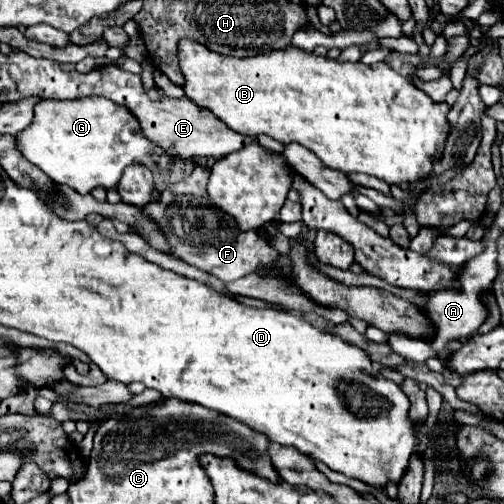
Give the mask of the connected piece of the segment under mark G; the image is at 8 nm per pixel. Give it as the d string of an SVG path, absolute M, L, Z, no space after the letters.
M83 97L75 101L41 99L35 105L33 123L17 135L19 151L37 165L53 183L67 185L73 191L87 195L95 187L117 187L123 169L129 165L143 165L149 171L169 171L175 157L153 145L143 133L141 125L129 109L113 105L105 97Z

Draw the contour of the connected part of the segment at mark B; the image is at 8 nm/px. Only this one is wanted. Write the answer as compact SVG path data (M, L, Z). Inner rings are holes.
M181 39L181 71L185 75L185 95L197 105L207 107L215 117L227 123L237 133L257 137L261 133L281 141L299 143L313 151L323 165L343 173L367 173L385 183L415 183L423 175L433 173L433 165L441 161L445 137L449 137L449 105L435 103L427 93L417 89L407 77L393 71L387 63L373 65L337 61L305 53L293 45L273 51L269 55L255 55L247 59L223 57L207 47Z

